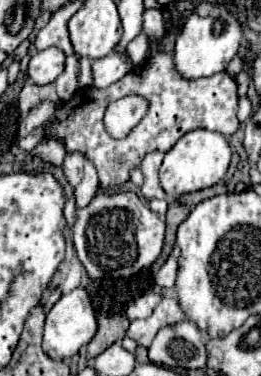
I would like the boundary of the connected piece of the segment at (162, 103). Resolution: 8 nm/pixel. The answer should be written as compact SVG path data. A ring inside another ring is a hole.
M157 52L147 58L135 72L129 72L119 82L111 84L109 88L81 88L71 100L65 102L43 102L43 106L35 106L27 118L19 124L19 136L25 138L37 126L49 122L47 136L59 138L67 150L79 150L91 158L99 172L101 188L113 188L129 180L129 172L133 166L139 166L139 158L147 154L147 150L161 150L167 152L179 140L179 136L205 128L219 132L223 136L231 136L239 128L237 120L237 82L227 72L217 72L209 78L199 80L185 80L175 74L171 66L169 52ZM127 94L143 94L149 102L149 110L143 120L131 130L131 134L123 140L115 140L105 132L103 114L109 106L109 100L123 98Z

